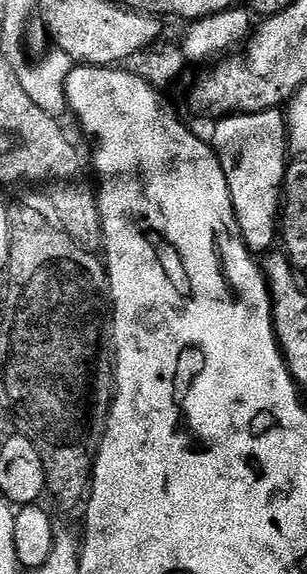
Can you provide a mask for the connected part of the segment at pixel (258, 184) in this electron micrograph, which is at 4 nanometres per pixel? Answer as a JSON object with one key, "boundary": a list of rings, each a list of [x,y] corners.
{"boundary":[[[281,109],[265,110],[259,114],[232,114],[218,122],[216,128],[216,136],[213,143],[215,154],[220,160],[220,168],[224,168],[224,176],[228,180],[228,192],[232,192],[232,208],[236,212],[236,224],[240,228],[240,236],[244,240],[244,244],[250,249],[250,253],[255,256],[265,256],[275,249],[276,243],[280,238],[280,211],[284,201],[284,187],[286,185],[286,168],[288,165],[288,157],[286,158],[286,150],[288,154],[288,118]]]}

